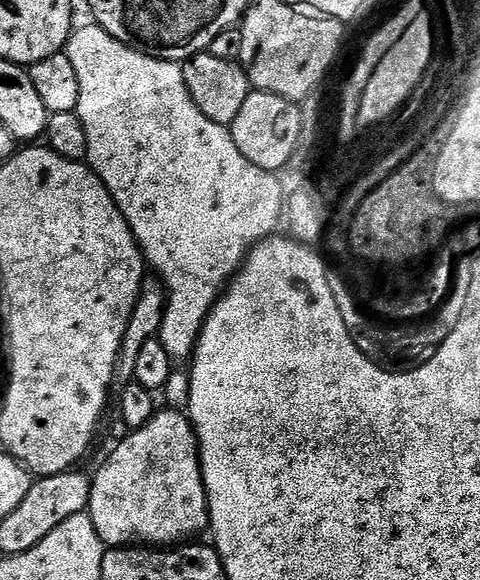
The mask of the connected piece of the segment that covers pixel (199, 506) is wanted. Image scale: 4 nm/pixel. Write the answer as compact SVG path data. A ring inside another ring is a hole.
M163 408L151 415L148 423L144 427L125 433L125 438L117 444L112 450L112 455L105 460L100 466L100 471L94 474L92 478L92 491L90 492L90 500L88 501L87 514L92 517L94 528L98 532L100 539L104 541L105 547L108 548L128 548L133 544L143 544L148 548L164 548L169 544L184 544L195 534L200 534L209 529L208 524L208 497L206 496L206 488L202 480L202 472L200 471L200 443L196 440L196 430L192 426L192 419L187 413L171 408Z

